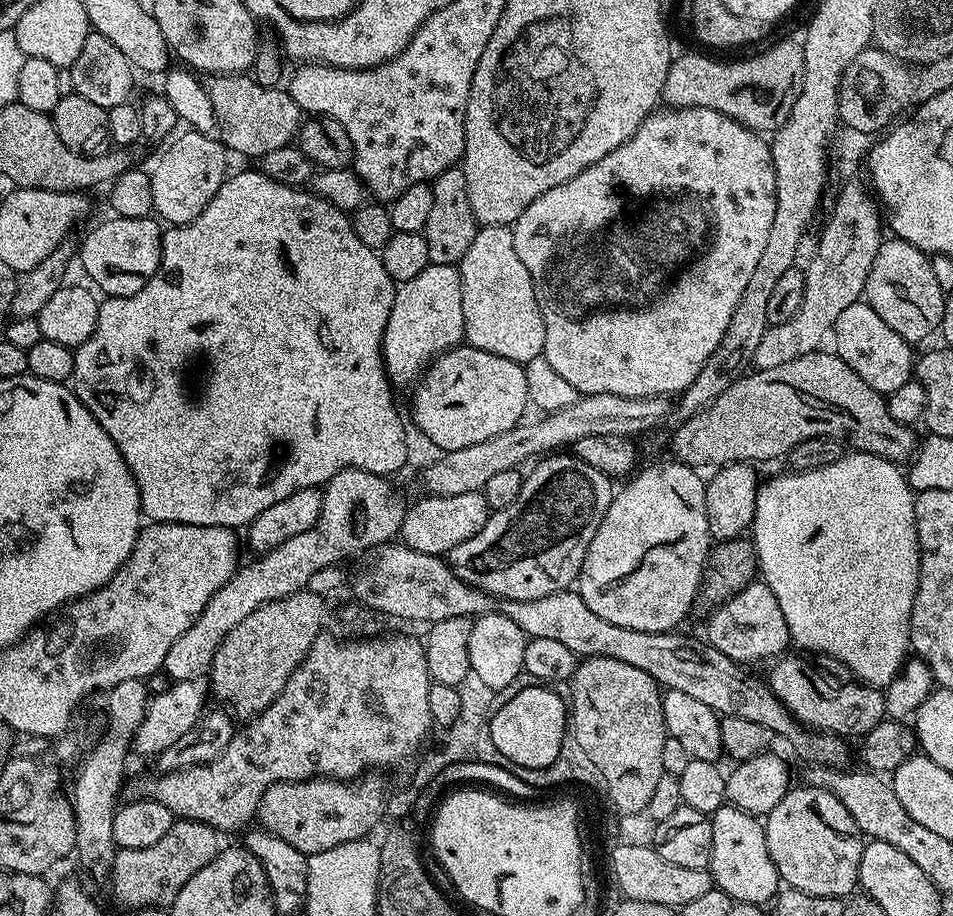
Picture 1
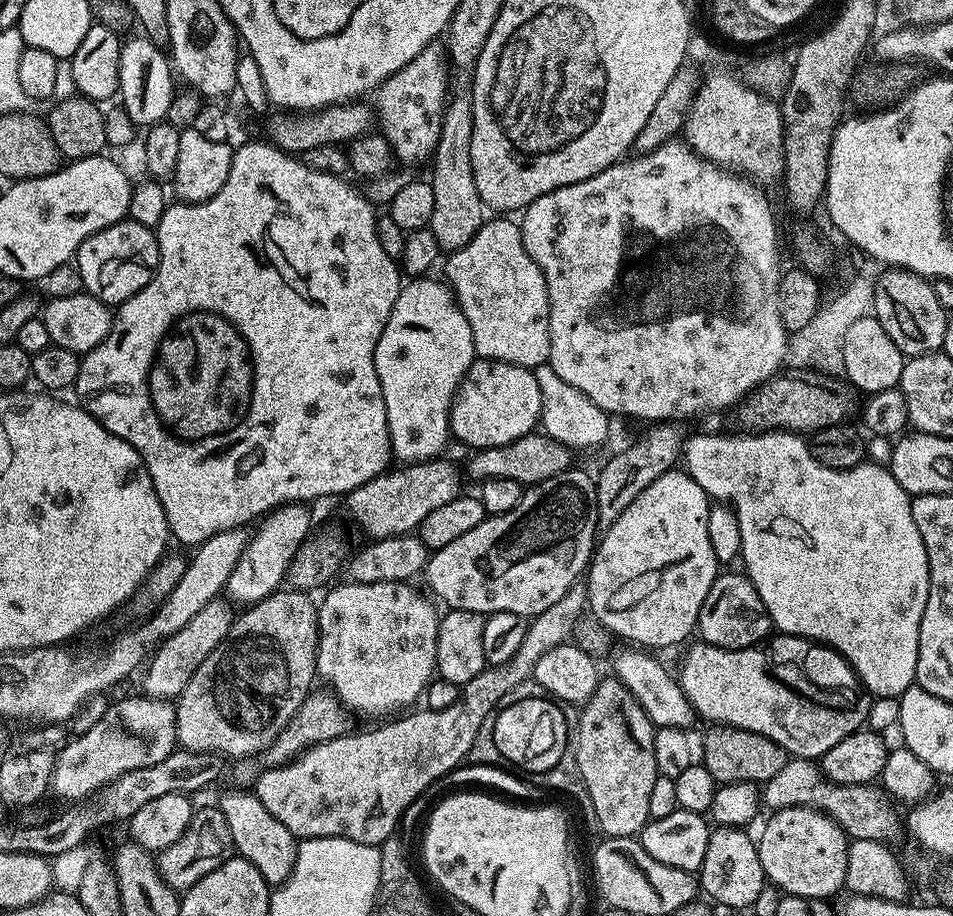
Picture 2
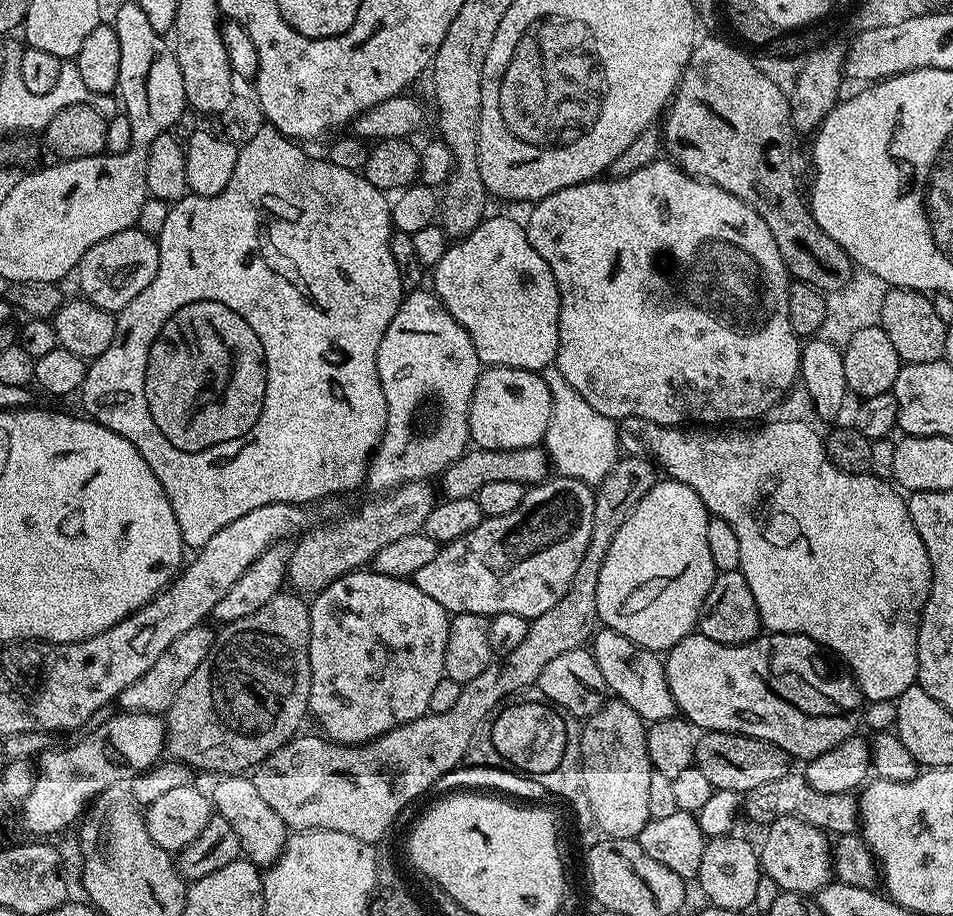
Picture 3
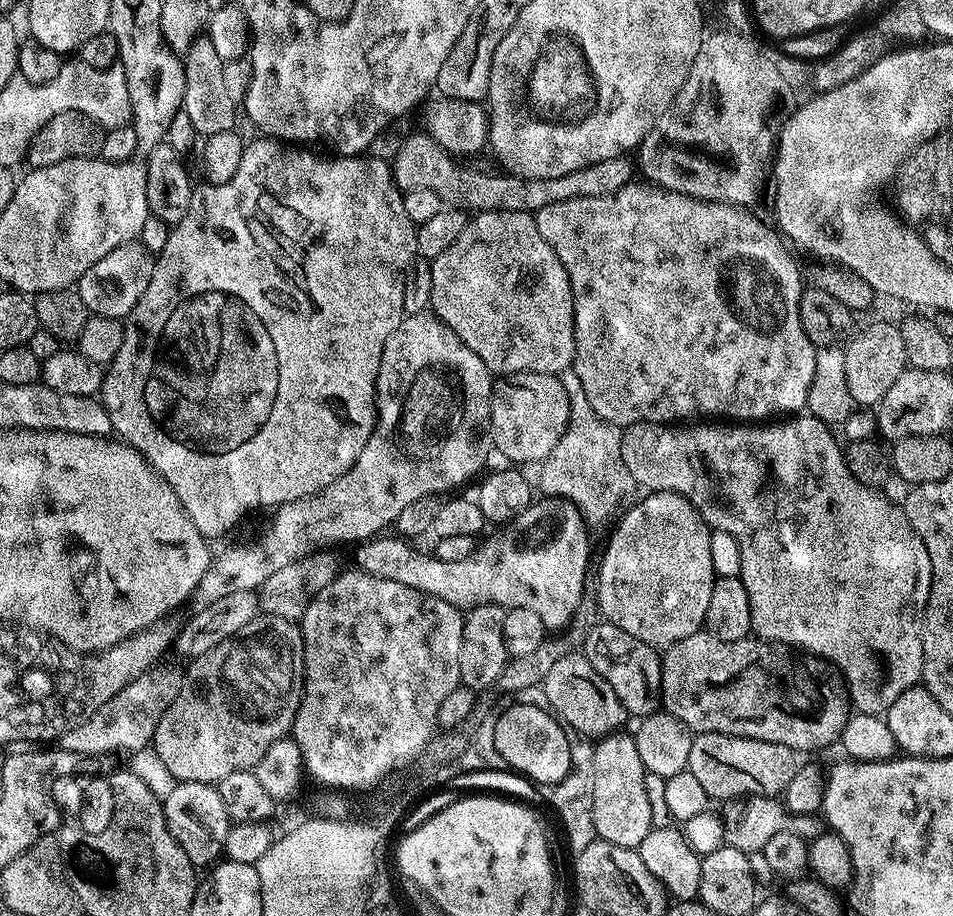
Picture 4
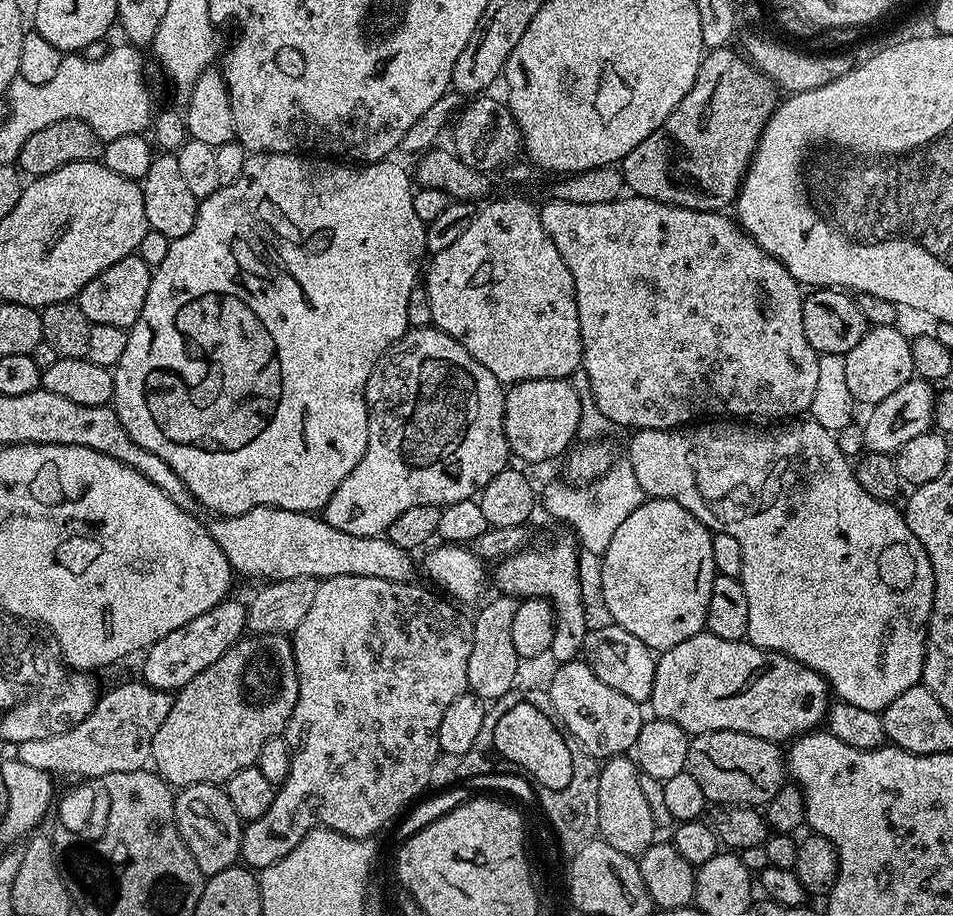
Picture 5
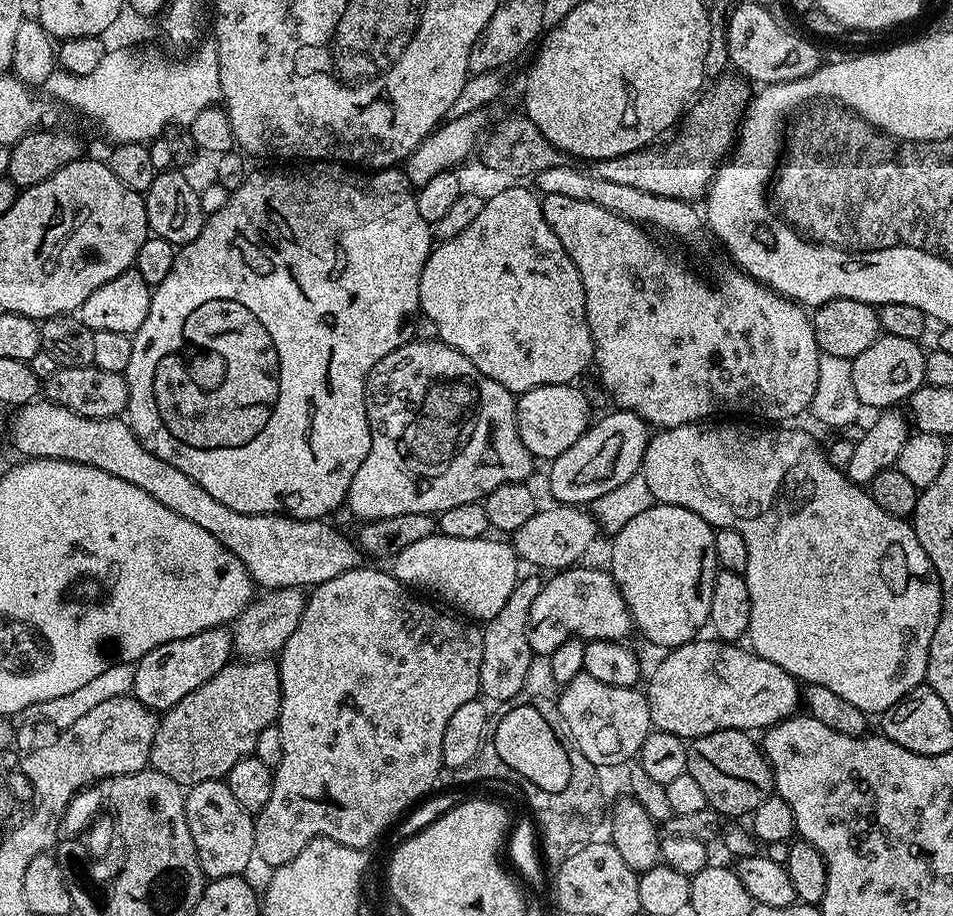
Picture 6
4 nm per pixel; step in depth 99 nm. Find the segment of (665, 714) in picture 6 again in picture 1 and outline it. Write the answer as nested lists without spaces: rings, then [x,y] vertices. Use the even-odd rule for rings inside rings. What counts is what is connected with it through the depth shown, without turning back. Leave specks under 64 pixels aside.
[[[796,654],[800,656],[785,655],[771,665],[772,673],[766,676],[766,683],[772,693],[784,703],[789,714],[803,727],[817,732],[827,732],[833,736],[845,738],[863,738],[874,726],[885,719],[884,692],[879,688],[870,688],[867,684],[856,679],[845,664],[840,664],[830,656],[819,654]]]

